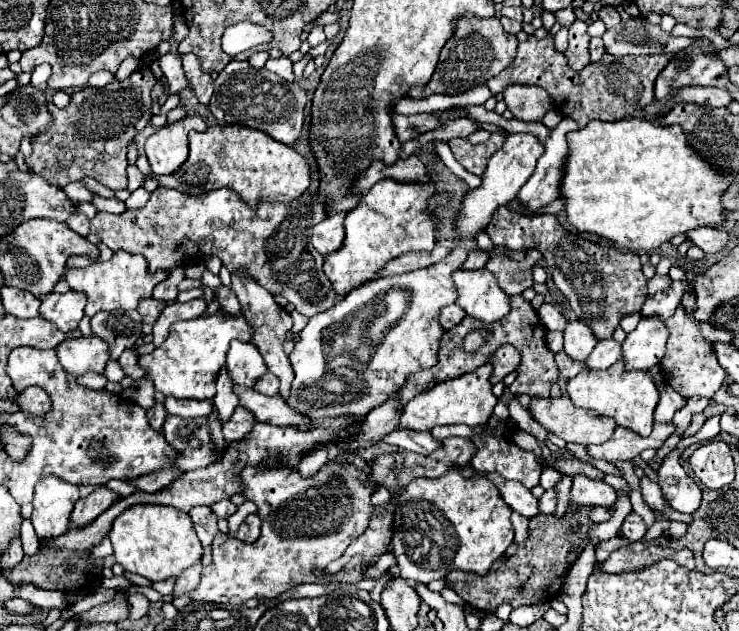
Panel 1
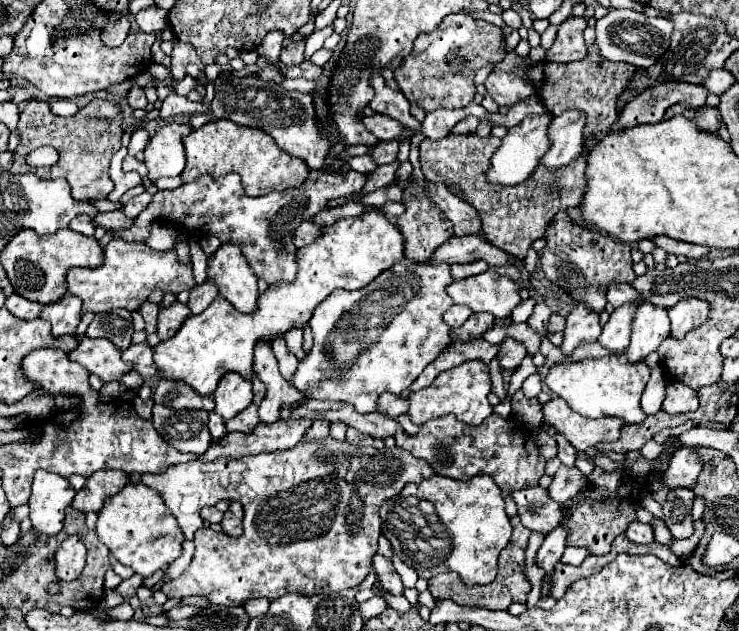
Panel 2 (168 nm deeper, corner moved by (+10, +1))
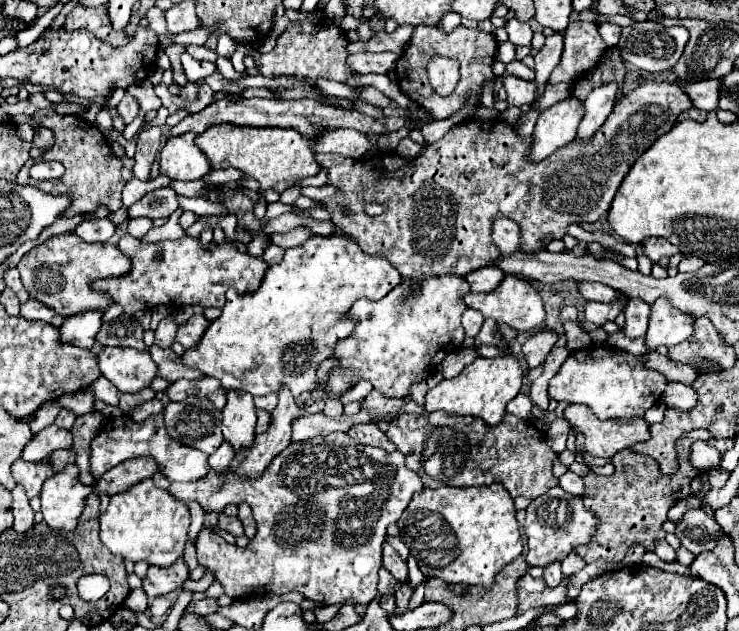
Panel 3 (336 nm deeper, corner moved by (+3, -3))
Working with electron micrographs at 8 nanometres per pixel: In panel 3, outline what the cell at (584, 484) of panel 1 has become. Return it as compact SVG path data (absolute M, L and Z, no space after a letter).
M552 561L544 567L544 581L548 587L556 587L562 581L562 571L560 571L560 561Z

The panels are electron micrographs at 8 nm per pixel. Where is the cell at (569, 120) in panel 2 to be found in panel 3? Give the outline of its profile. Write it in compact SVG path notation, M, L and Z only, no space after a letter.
M616 83L602 85L594 89L586 101L584 101L584 117L578 125L576 139L592 139L598 127L608 119L614 107L614 97L616 97Z

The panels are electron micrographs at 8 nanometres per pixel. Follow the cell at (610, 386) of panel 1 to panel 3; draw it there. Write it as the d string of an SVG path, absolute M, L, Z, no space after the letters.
M596 347L570 353L560 371L550 379L550 399L564 403L582 403L596 411L598 419L644 417L644 411L656 405L666 389L666 379L658 371L644 369L642 361L630 353Z

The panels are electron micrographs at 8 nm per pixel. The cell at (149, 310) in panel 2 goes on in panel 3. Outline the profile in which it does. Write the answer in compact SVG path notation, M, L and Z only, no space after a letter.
M168 315L168 317L164 317L160 323L158 323L158 327L156 327L156 345L160 345L160 347L170 347L172 343L174 343L174 335L176 335L176 321L174 321L174 317L172 315Z

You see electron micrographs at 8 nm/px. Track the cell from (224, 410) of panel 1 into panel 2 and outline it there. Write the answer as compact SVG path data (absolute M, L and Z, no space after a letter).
M211 413L211 417L209 417L209 431L211 431L211 439L213 441L219 441L229 433L225 423L221 421L221 417L217 413Z

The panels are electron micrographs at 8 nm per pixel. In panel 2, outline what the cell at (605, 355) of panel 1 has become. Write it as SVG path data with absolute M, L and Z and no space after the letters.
M627 303L625 307L619 307L611 313L607 325L603 327L603 333L599 337L599 343L607 347L609 351L621 353L629 345L629 331L633 323L633 315L637 311L639 303Z

